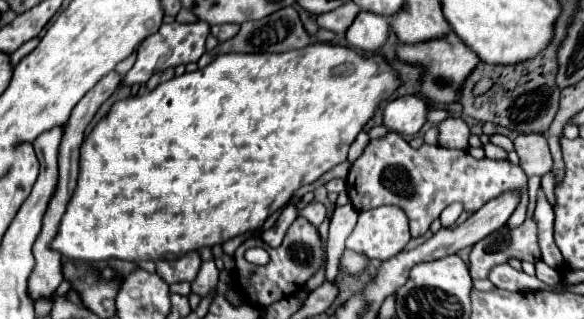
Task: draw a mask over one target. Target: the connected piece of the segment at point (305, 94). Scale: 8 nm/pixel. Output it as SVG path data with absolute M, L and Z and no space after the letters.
M315 42L309 44L303 50L291 50L291 52L269 53L228 53L217 56L209 66L195 72L185 72L181 76L175 76L163 84L159 84L155 90L147 90L141 96L131 96L115 102L109 112L97 122L97 126L89 132L89 136L81 144L81 156L79 156L79 178L77 188L67 204L67 210L59 222L57 236L51 240L51 250L59 252L61 256L75 260L75 262L87 262L87 264L99 264L107 262L111 258L119 260L175 260L185 256L191 250L199 250L205 246L223 244L233 236L239 236L247 230L255 230L263 226L263 222L277 212L281 206L285 206L291 198L291 194L307 184L313 184L319 180L325 172L329 172L333 166L347 160L347 150L355 136L361 132L365 122L373 116L375 108L391 96L391 92L399 86L397 74L391 70L391 66L381 58L379 54L363 56L355 52L353 48L329 44L329 42Z

